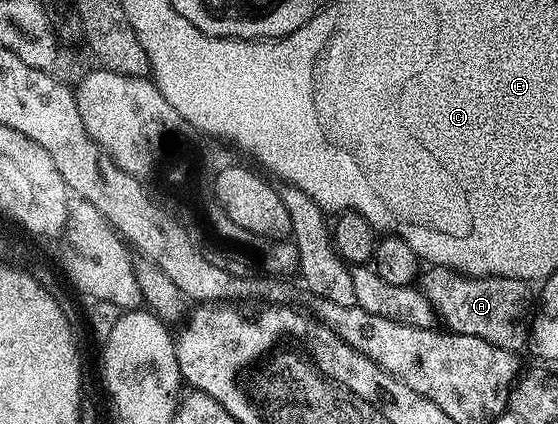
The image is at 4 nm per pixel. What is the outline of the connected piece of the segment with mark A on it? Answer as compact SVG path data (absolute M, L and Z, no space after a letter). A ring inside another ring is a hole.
M431 266L423 272L418 285L451 332L474 335L510 352L521 352L527 346L534 309L527 282L511 277L472 277L455 269Z

